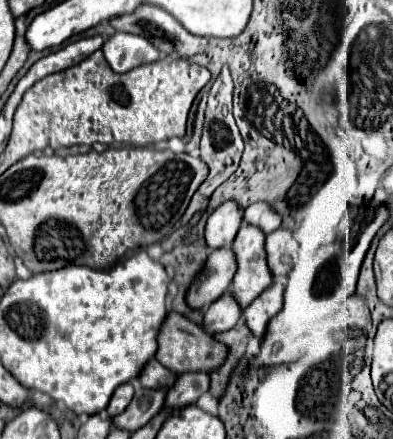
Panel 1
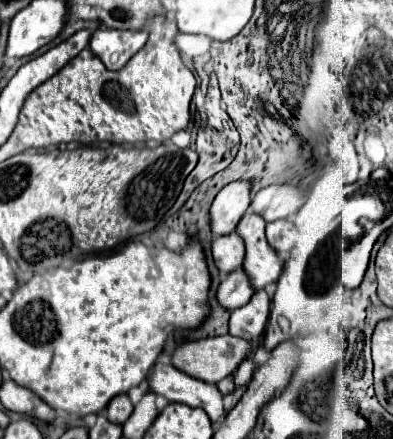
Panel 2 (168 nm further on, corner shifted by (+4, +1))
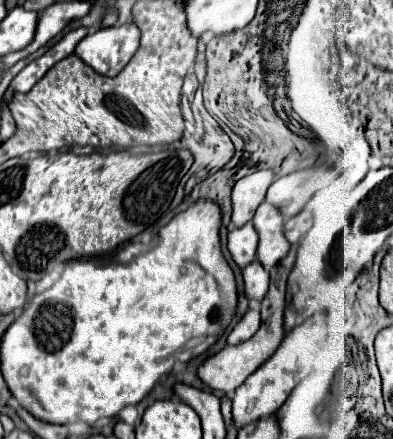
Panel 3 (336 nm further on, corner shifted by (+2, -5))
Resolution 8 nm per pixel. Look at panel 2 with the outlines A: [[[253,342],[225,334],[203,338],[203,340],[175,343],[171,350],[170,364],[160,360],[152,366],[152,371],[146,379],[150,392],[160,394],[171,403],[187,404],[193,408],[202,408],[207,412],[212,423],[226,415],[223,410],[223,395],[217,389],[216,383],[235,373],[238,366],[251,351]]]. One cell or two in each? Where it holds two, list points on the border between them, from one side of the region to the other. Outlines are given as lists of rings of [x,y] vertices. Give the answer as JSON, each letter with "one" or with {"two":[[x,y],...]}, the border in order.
{"A":{"two":[[170,364],[188,375],[215,384]]}}

